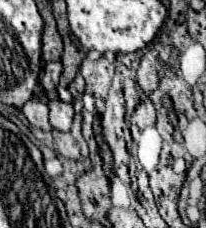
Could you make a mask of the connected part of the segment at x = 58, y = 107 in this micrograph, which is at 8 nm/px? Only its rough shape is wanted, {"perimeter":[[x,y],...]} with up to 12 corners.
{"perimeter":[[59,98],[49,100],[49,124],[69,130],[73,106]]}

